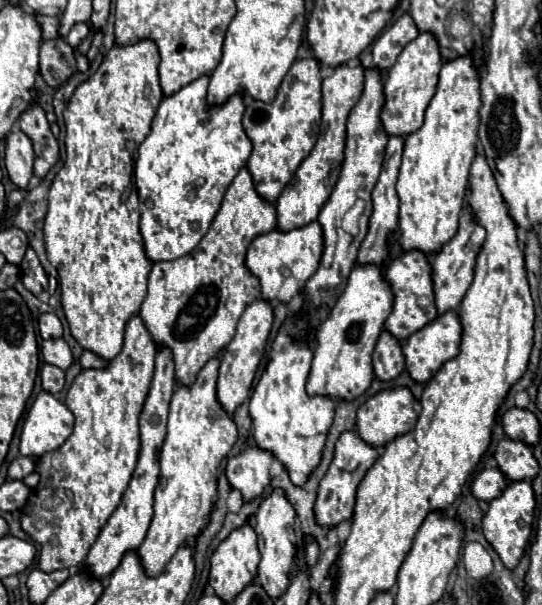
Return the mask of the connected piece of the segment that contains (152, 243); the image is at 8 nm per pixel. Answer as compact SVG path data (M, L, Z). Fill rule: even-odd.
M201 75L199 79L191 81L177 93L163 97L151 125L151 133L139 145L139 155L135 161L135 185L139 193L139 211L141 211L141 235L145 243L147 257L155 261L173 261L187 253L191 253L197 243L207 233L223 195L239 173L239 169L247 163L253 143L243 131L241 119L245 111L243 95L235 93L225 103L209 105L207 103L207 85L209 77ZM147 201L153 203L153 209L147 209Z

